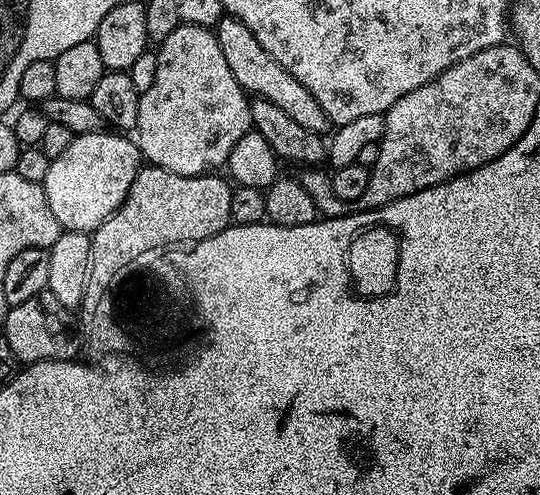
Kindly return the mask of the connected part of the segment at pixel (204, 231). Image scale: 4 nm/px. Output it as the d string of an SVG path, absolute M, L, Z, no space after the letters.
M151 163L145 164L138 171L138 175L134 175L134 183L130 183L130 191L126 195L126 199L90 234L92 246L90 247L86 295L82 295L82 303L78 307L78 325L84 333L88 333L92 329L96 309L100 305L100 300L106 296L109 278L116 273L116 270L122 269L121 265L128 262L129 258L136 257L137 253L143 249L151 249L152 246L177 241L180 238L192 239L194 242L205 241L233 224L230 211L233 186L223 176L221 176L222 178L216 176L220 175L187 177L178 175L174 171L166 171Z

